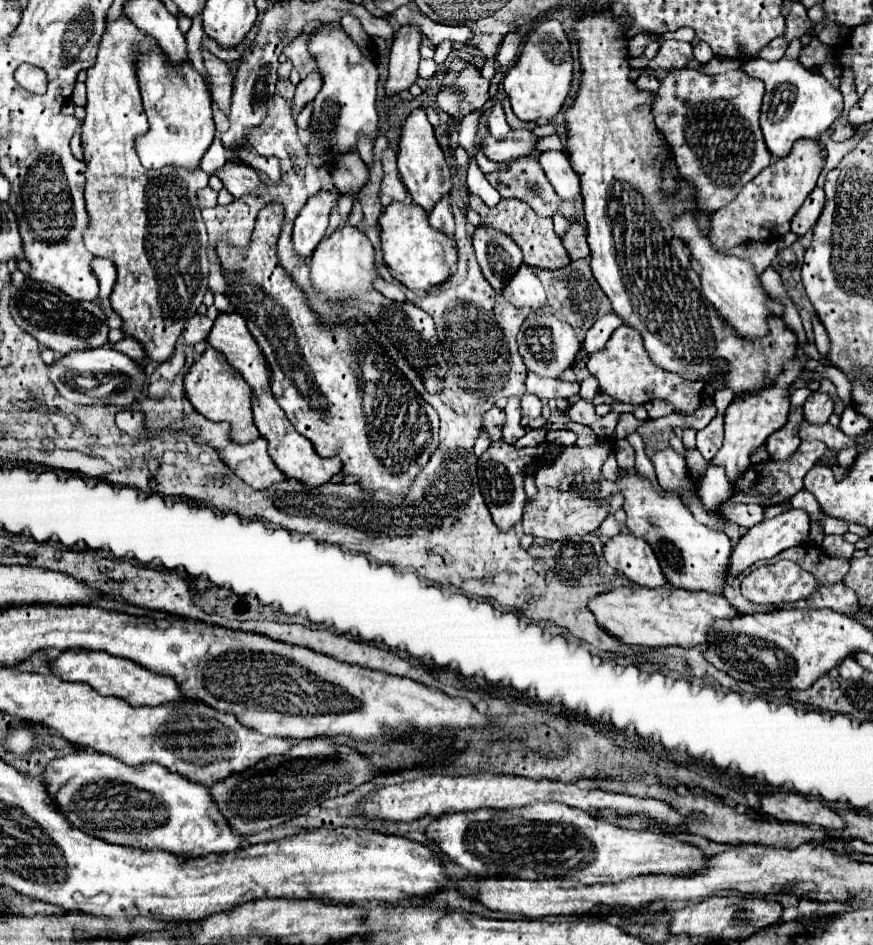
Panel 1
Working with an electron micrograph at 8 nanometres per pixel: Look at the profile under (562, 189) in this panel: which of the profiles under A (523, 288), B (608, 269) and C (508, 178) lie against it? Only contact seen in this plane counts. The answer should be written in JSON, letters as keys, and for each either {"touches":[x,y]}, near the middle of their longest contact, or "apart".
{"A":"apart","B":{"touches":[579,179]},"C":{"touches":[552,185]}}

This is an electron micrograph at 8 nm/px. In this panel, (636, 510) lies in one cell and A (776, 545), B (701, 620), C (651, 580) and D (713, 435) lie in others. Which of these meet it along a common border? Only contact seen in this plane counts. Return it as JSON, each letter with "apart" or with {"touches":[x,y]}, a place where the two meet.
{"A":{"touches":[730,561]},"B":{"touches":[690,590]},"C":{"touches":[653,551]},"D":"apart"}

